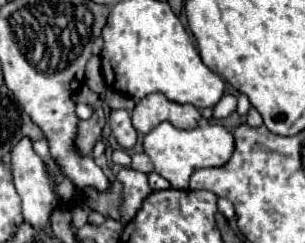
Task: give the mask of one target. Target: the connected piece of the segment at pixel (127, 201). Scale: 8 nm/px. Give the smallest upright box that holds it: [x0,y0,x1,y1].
[120,168,150,224]

